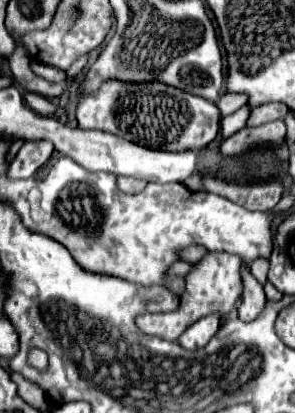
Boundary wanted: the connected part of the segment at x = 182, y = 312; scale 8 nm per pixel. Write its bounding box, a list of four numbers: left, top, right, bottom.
[137,251,243,341]

